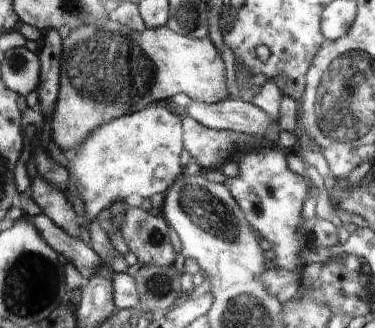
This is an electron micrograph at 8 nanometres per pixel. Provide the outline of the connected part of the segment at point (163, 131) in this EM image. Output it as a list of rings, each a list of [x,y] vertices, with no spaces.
[[[163,105],[145,106],[97,127],[70,155],[71,178],[76,181],[85,205],[85,214],[80,219],[86,216],[95,220],[103,209],[125,202],[134,193],[147,199],[167,191],[183,171],[179,163],[182,151],[181,119]]]

